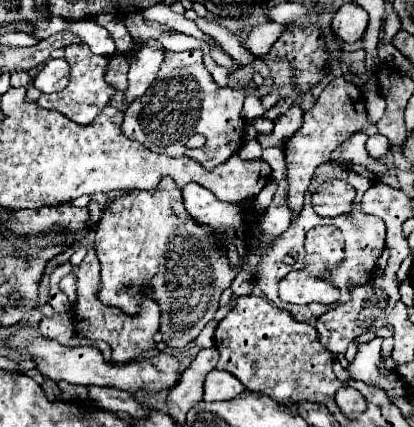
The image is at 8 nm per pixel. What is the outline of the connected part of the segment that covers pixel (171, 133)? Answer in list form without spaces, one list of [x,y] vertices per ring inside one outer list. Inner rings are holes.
[[[166,51],[164,63],[158,71],[158,79],[152,87],[130,103],[124,111],[122,133],[128,139],[136,139],[146,149],[156,153],[186,155],[200,161],[206,169],[214,169],[234,153],[238,153],[242,145],[242,127],[244,119],[240,117],[244,103],[244,91],[232,87],[218,87],[212,79],[210,71],[206,71],[202,61],[202,51],[184,51],[170,53]],[[194,135],[206,135],[206,145],[200,149],[188,149],[186,141]]]

